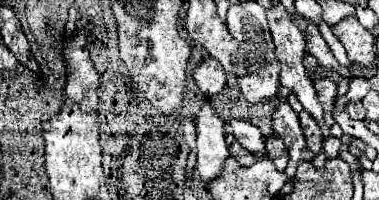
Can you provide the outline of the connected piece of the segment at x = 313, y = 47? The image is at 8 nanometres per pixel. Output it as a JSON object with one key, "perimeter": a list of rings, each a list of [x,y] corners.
{"perimeter":[[[301,16],[307,22],[307,45],[308,50],[313,56],[316,57],[319,64],[328,69],[336,70],[342,77],[347,77],[349,80],[353,77],[349,69],[342,67],[335,59],[328,44],[321,36],[318,27],[309,19]]]}

